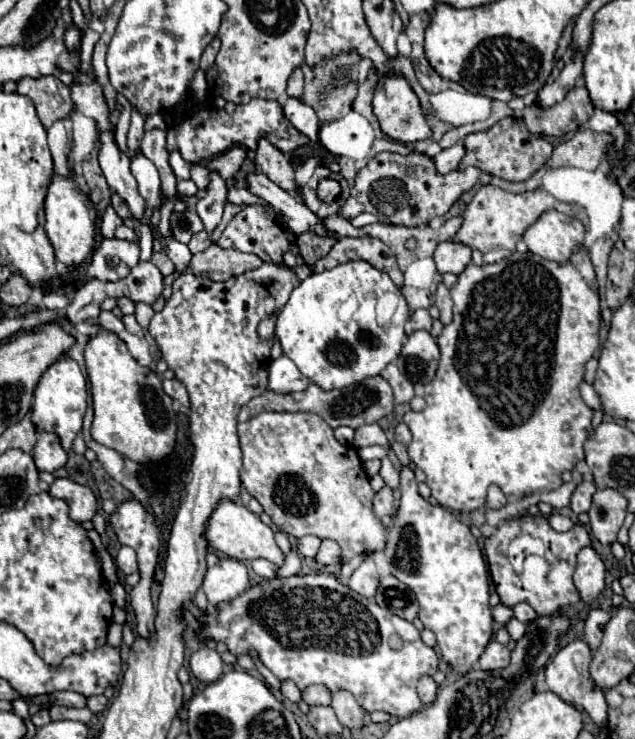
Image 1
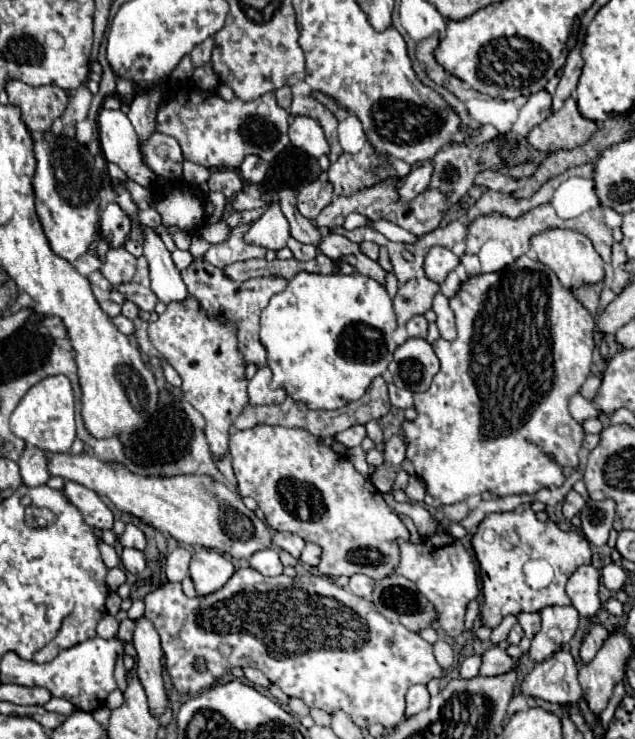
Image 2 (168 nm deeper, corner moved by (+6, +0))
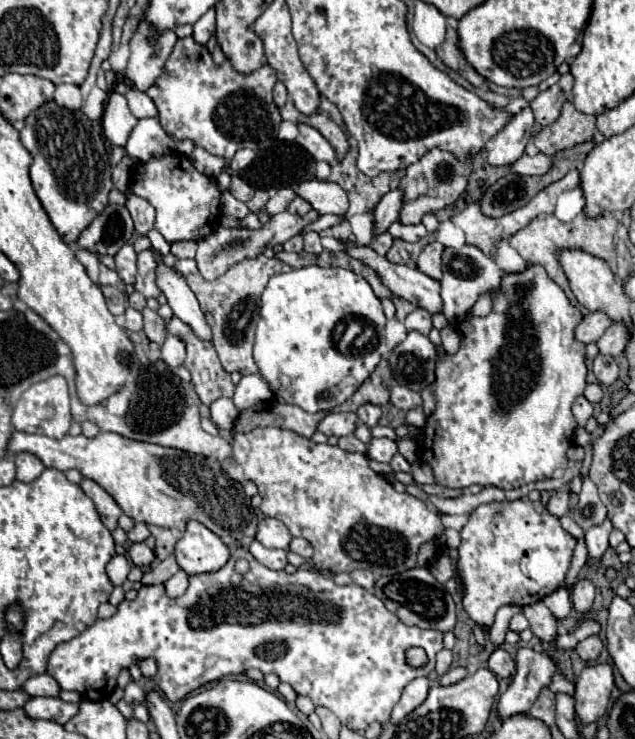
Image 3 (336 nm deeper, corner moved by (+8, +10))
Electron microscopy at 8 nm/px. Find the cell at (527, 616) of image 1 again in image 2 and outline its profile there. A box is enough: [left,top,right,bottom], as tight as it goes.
[517,612,541,640]

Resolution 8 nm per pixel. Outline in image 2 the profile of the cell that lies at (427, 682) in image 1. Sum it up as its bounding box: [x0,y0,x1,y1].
[405,684,429,716]

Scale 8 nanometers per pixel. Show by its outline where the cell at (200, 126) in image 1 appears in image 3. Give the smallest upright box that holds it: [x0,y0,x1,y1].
[147,36,281,160]

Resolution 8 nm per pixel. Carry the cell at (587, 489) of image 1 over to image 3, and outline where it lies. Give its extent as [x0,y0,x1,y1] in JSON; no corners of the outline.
[547,490,569,518]

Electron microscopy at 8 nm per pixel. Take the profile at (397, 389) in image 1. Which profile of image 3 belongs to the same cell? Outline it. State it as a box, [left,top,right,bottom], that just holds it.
[391,386,421,410]

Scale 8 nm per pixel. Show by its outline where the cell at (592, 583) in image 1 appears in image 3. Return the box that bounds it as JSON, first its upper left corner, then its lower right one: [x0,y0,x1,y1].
[571,580,595,614]

